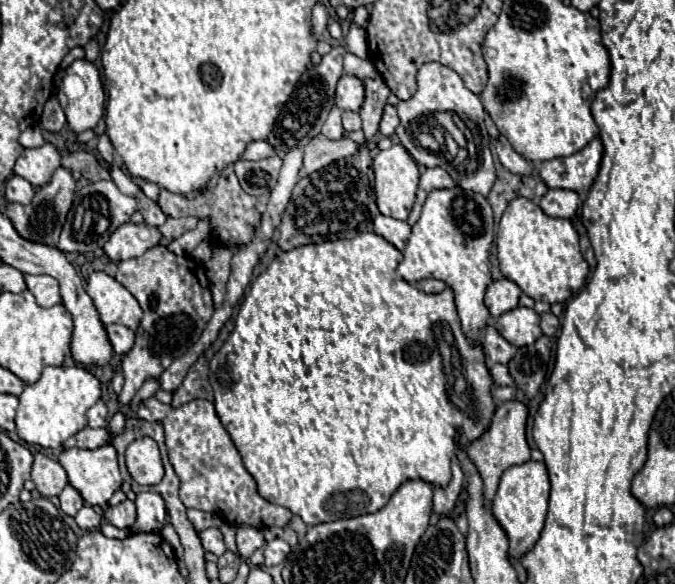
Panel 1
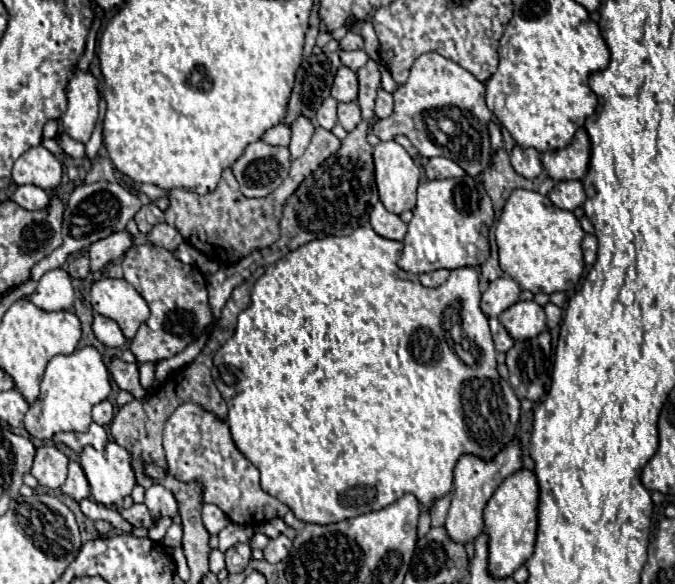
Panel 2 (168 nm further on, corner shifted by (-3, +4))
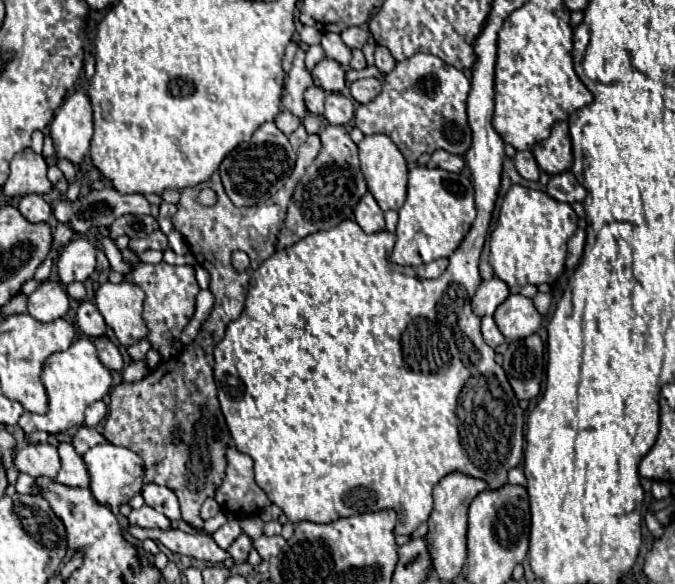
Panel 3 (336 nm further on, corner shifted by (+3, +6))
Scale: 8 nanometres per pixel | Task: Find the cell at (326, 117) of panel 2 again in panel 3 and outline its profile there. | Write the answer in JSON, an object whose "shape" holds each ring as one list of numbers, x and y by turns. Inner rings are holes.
{"shape":[[309,86,305,90,305,106,311,114,323,114,323,102,325,102,325,92,319,86]]}

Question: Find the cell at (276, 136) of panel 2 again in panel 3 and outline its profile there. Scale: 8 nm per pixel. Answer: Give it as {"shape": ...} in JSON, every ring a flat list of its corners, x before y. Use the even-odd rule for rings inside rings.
{"shape":[[285,110,285,112,279,112,279,114,277,114,275,124,277,124,277,128,279,128,279,130,283,130,283,132,289,136,291,132,295,132,295,130,297,130,297,126,299,126,301,122,299,122,299,118,297,118,297,116,293,116,291,112,287,112,287,110]]}

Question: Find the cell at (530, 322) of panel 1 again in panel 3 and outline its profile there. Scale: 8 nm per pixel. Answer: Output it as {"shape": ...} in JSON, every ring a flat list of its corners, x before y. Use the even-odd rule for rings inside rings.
{"shape":[[511,294,497,310,495,322,503,336,513,342,535,334,541,326,541,314,535,310,533,300,521,294]]}

